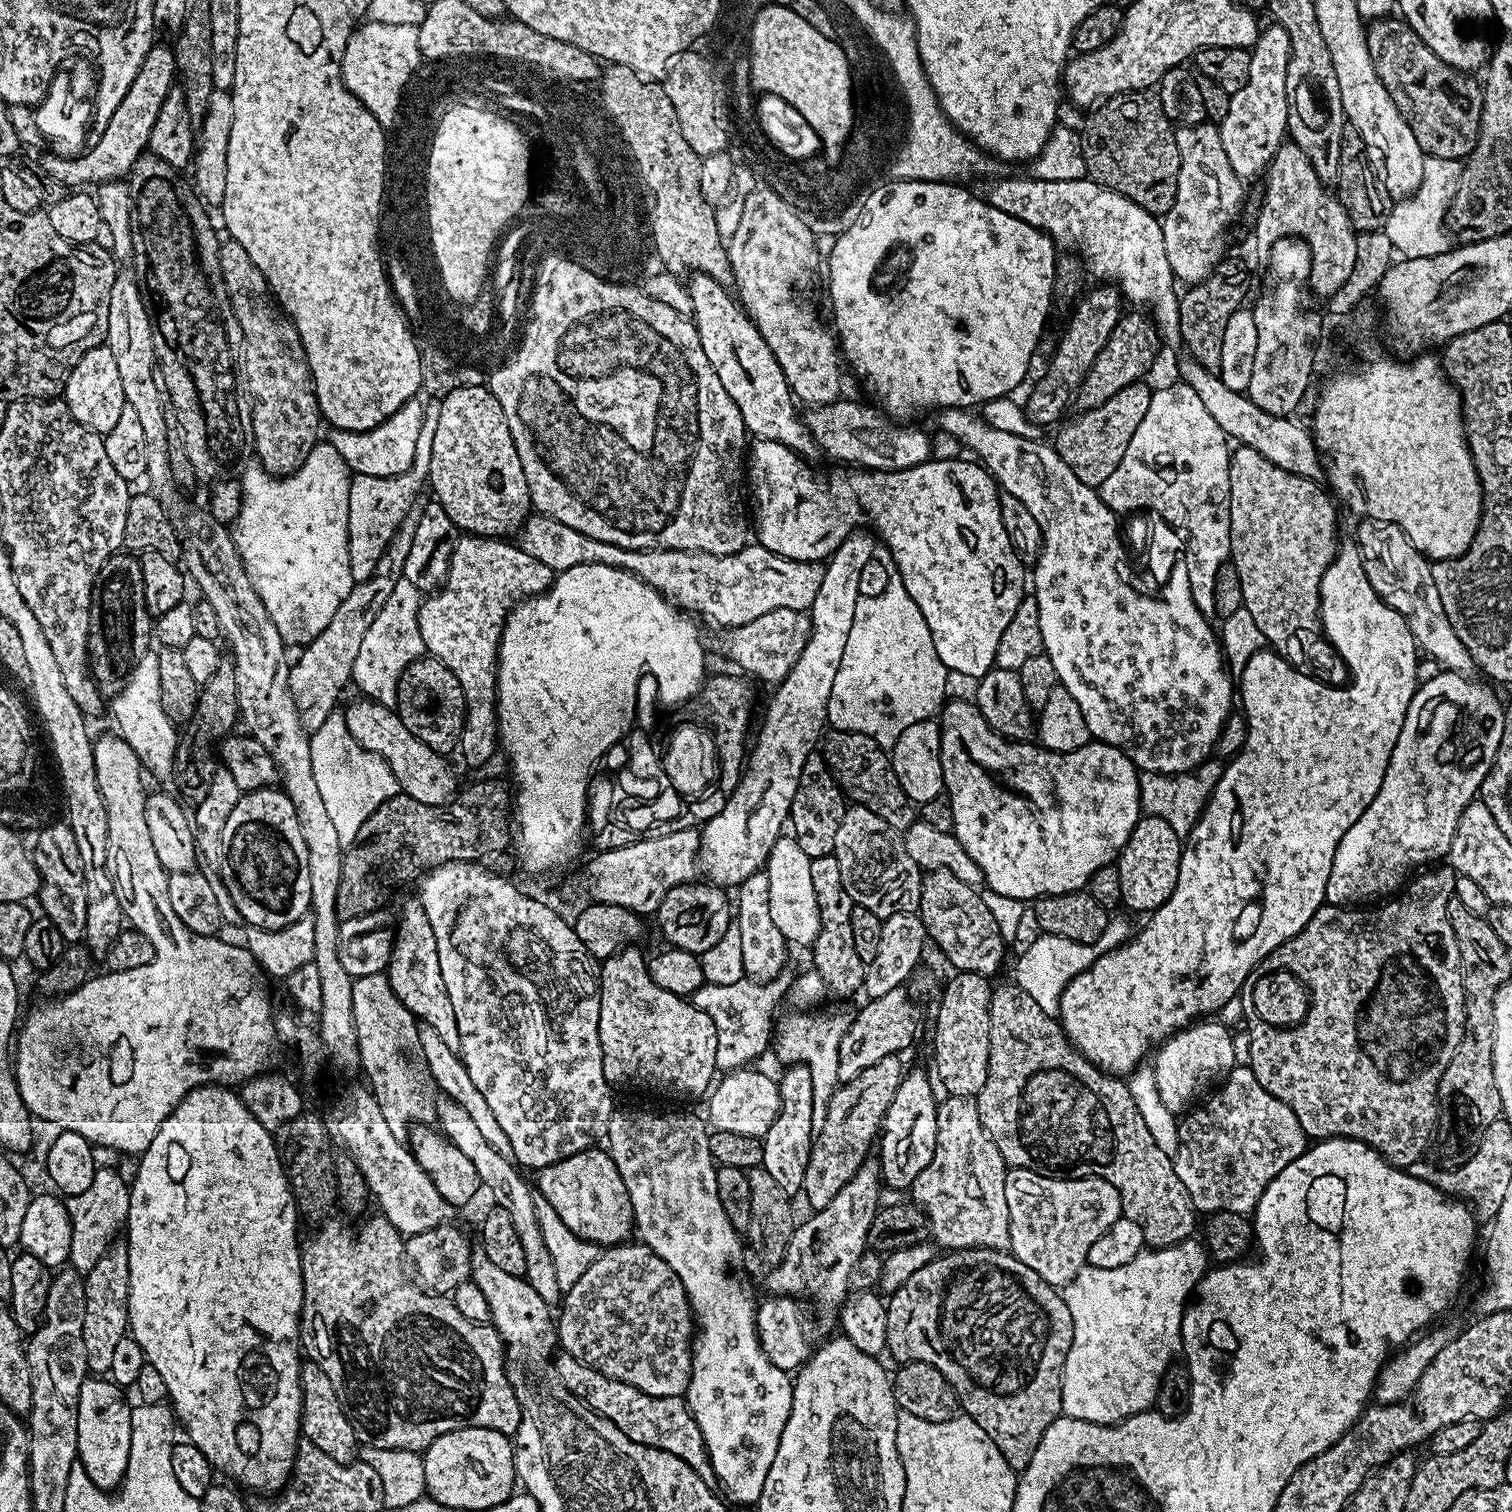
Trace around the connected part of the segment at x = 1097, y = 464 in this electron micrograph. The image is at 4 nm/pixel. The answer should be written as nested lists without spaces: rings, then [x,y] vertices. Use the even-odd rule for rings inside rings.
[[[1141,382],[1131,384],[1122,390],[1118,390],[1118,394],[1114,394],[1114,398],[1109,398],[1106,402],[1102,402],[1102,406],[1091,408],[1089,412],[1080,412],[1077,420],[1072,420],[1054,439],[1054,447],[1056,453],[1062,458],[1062,462],[1066,462],[1066,466],[1070,466],[1070,470],[1074,470],[1074,474],[1082,482],[1086,482],[1086,486],[1099,489],[1102,482],[1106,482],[1106,478],[1110,478],[1110,474],[1114,474],[1114,470],[1118,470],[1118,462],[1122,462],[1122,454],[1126,454],[1126,446],[1130,446],[1130,438],[1134,438],[1134,430],[1138,430],[1142,426],[1142,418],[1146,418],[1146,410],[1150,407],[1150,398],[1153,389],[1147,388],[1147,383]]]

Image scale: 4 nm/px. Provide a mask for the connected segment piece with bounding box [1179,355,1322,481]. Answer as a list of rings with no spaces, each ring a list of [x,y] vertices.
[[[1185,355],[1183,359],[1179,379],[1190,385],[1194,394],[1198,394],[1198,398],[1202,398],[1206,411],[1214,418],[1214,422],[1218,422],[1218,426],[1222,426],[1229,441],[1258,450],[1262,458],[1274,462],[1274,466],[1282,466],[1282,470],[1290,474],[1304,476],[1307,480],[1321,479],[1320,455],[1316,443],[1312,441],[1311,431],[1305,425],[1303,428],[1302,425],[1295,424],[1295,419],[1287,416],[1266,414],[1262,406],[1254,406],[1254,402],[1245,393],[1230,390],[1230,386],[1226,386],[1226,382],[1222,382],[1217,373],[1206,370],[1206,366],[1199,364],[1194,357]]]

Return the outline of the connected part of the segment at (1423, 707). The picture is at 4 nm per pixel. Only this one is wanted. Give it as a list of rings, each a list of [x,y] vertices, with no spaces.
[[[1443,670],[1437,673],[1437,676],[1430,677],[1425,684],[1423,681],[1416,689],[1374,802],[1370,802],[1362,818],[1358,818],[1358,822],[1354,822],[1354,826],[1342,834],[1342,842],[1338,842],[1334,850],[1334,862],[1330,866],[1330,878],[1326,882],[1324,895],[1327,903],[1356,906],[1361,902],[1375,901],[1372,900],[1375,896],[1387,897],[1401,887],[1400,879],[1404,872],[1443,861],[1450,850],[1454,830],[1458,830],[1462,810],[1477,799],[1494,762],[1494,754],[1502,742],[1505,705],[1500,704],[1499,698],[1474,678]]]

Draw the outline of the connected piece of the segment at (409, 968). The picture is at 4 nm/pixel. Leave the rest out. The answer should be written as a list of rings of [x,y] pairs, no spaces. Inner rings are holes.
[[[412,898],[404,904],[404,909],[398,914],[395,925],[396,941],[392,947],[392,957],[386,969],[386,975],[394,994],[410,1010],[420,1024],[434,1026],[434,1030],[446,1041],[450,1050],[459,1052],[458,1021],[454,1018],[454,1006],[450,1002],[450,994],[446,994],[446,982],[442,982],[442,966],[438,966],[438,941],[434,939],[434,929],[430,926],[430,918],[426,918],[426,910],[420,905],[419,899]]]

